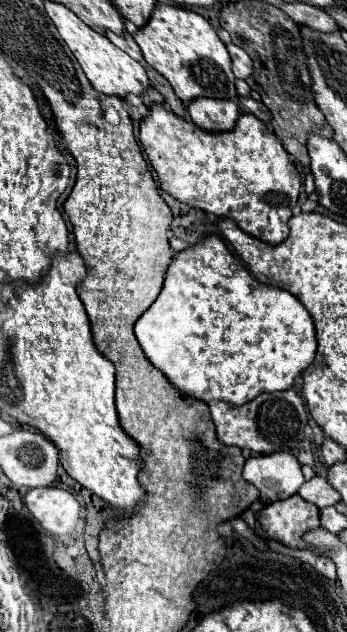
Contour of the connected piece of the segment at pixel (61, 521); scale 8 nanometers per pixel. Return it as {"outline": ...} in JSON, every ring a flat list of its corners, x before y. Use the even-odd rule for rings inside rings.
{"outline":[[36,487,24,497,31,516,52,535,70,535,80,515,78,499,62,487]]}

